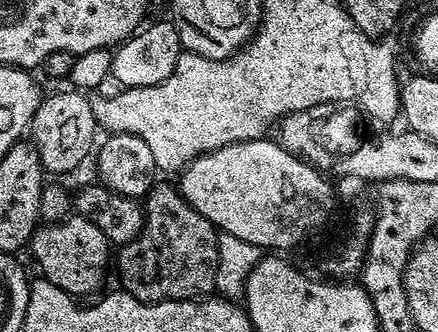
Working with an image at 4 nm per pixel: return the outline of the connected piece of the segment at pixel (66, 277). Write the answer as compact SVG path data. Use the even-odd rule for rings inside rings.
M79 216L41 225L30 243L30 251L40 265L39 273L43 278L73 296L92 294L103 284L104 273L108 270L108 249L108 238L102 236L90 220Z

